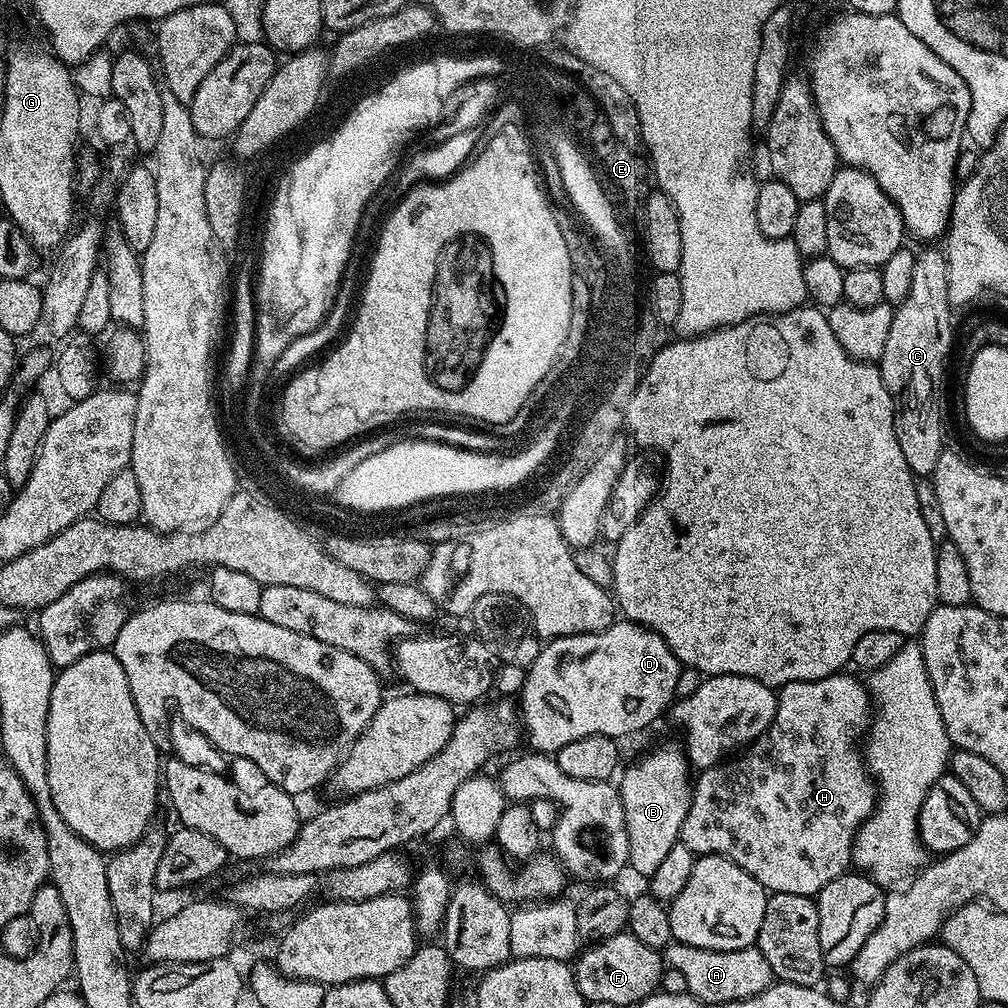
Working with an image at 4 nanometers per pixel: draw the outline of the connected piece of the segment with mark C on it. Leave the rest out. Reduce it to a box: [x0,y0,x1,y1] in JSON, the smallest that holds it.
[878,246,954,477]

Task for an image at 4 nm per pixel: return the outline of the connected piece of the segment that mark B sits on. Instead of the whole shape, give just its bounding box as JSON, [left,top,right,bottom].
[618,744,693,878]

